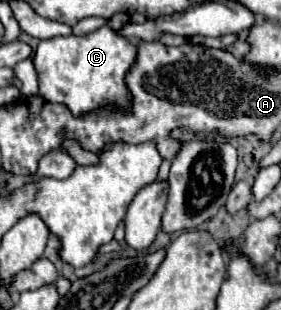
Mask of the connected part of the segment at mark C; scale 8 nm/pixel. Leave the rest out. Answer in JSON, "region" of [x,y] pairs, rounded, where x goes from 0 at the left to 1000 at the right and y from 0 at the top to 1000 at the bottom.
{"region":[[[381,81],[295,119],[238,113],[146,132],[117,177],[117,203],[139,242],[139,300],[174,332],[231,339],[267,377],[395,339],[423,358],[459,365],[466,300],[452,287],[445,242],[473,216],[480,184],[488,184],[488,145],[466,139],[459,126],[431,126]]]}

